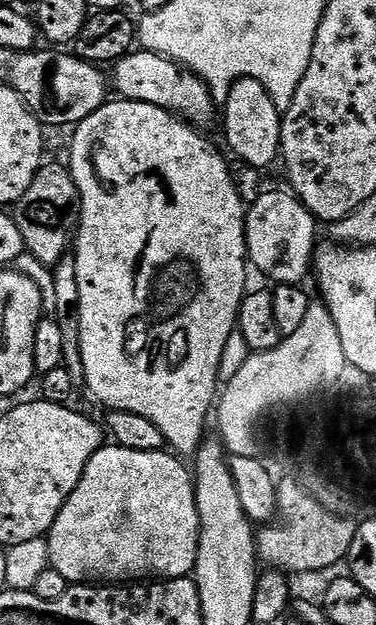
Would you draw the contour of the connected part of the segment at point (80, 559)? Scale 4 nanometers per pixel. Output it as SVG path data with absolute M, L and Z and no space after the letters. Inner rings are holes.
M114 443L104 444L103 448L95 452L89 459L73 495L69 495L65 507L61 507L51 532L45 538L51 556L50 568L56 569L61 575L65 575L65 579L69 583L127 583L132 579L170 579L194 574L197 551L199 550L199 516L195 502L193 473L188 466L186 469L182 464L186 465L178 456L167 451L150 453L149 451L133 451Z

